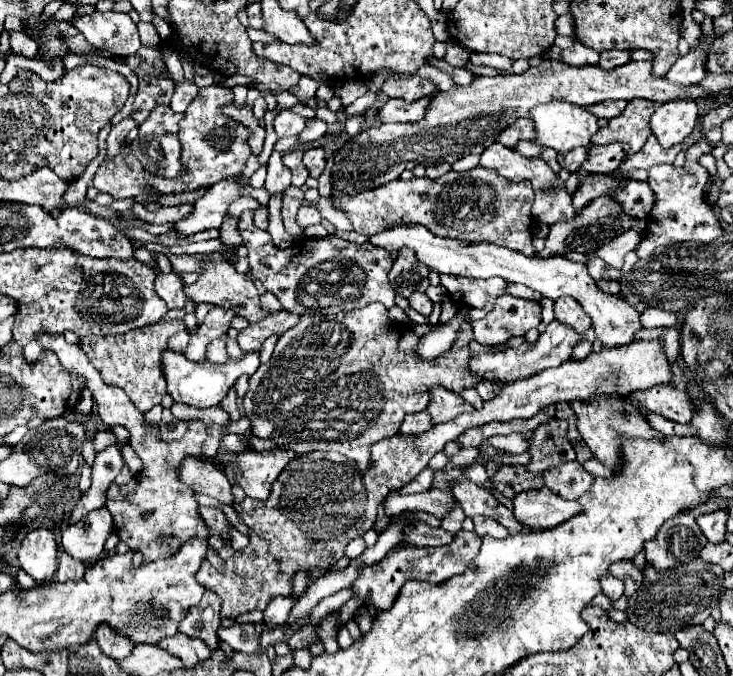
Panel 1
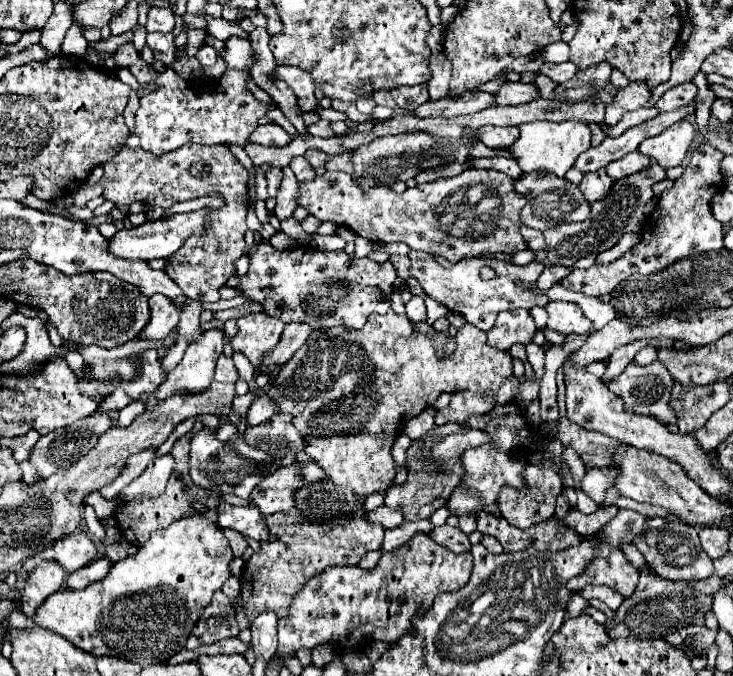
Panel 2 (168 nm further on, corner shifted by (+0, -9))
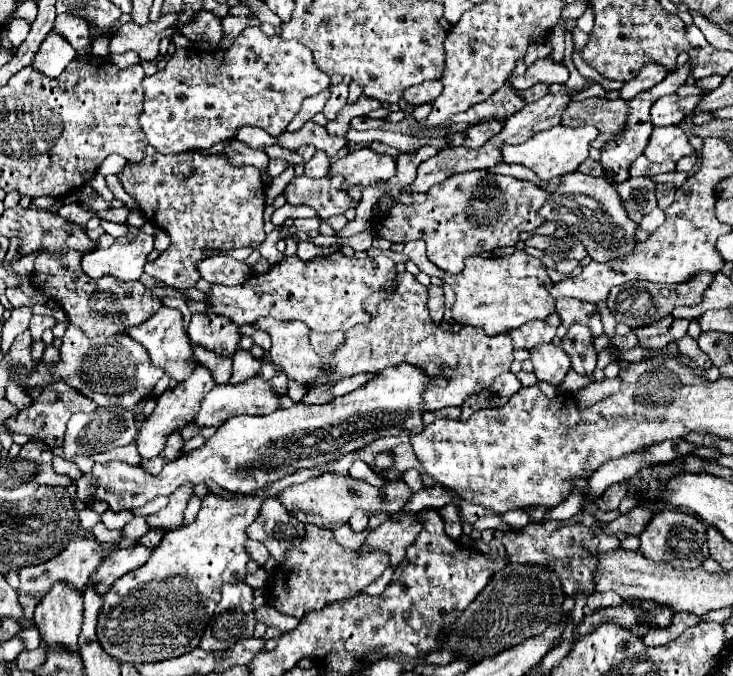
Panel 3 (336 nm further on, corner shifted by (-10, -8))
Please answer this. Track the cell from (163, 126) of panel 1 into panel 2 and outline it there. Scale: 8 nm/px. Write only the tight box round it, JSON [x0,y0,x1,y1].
[113,42,269,156]

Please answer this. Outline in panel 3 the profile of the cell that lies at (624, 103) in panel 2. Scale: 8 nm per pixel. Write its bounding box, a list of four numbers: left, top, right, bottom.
[619,63,669,99]

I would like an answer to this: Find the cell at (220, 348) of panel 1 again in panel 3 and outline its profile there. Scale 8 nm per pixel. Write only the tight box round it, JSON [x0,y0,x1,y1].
[231,351,263,383]

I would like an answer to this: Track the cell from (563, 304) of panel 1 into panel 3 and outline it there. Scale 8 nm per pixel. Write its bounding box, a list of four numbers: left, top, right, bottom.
[557,299,603,337]

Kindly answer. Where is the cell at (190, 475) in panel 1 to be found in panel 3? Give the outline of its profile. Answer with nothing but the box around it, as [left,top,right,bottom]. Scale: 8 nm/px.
[247,497,305,565]

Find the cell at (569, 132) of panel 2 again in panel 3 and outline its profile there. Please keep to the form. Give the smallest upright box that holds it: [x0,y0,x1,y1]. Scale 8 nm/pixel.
[503,125,597,181]

